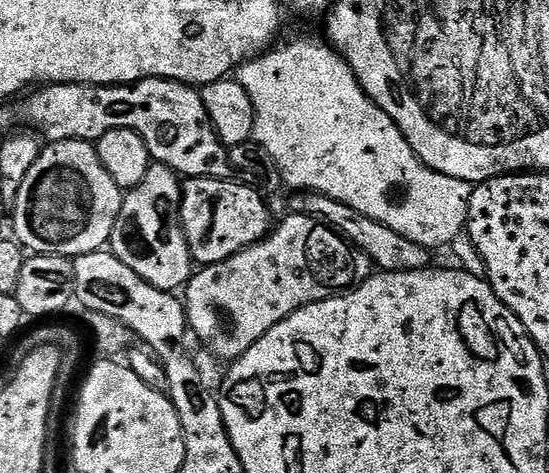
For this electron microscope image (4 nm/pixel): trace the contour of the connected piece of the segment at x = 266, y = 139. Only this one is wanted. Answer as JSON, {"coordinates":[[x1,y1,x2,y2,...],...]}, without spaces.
{"coordinates":[[296,39,293,43,286,44,285,47,280,46,273,46,265,51,263,55,258,55,255,59,240,64,234,72,234,78,237,83,242,85,242,89,246,89,246,93,250,93,250,101,254,105,252,139,259,147,266,149,266,153,270,153,274,165,280,170,281,180,285,184,289,183,293,187,291,190,296,193,331,195,334,201,342,201,342,205,350,205,350,209,358,209,358,213,366,213,366,217,374,217,374,221,394,229,394,233,408,235,410,241,418,241,425,245,433,245,432,243,450,245,456,237,465,234,473,184,461,179,448,179,446,173,438,173,427,167,416,156,414,149,398,129,398,125,364,92,362,85,354,77,354,73,345,61,344,56,337,55,331,46,323,45,324,47,320,47,320,43,316,39]]}

